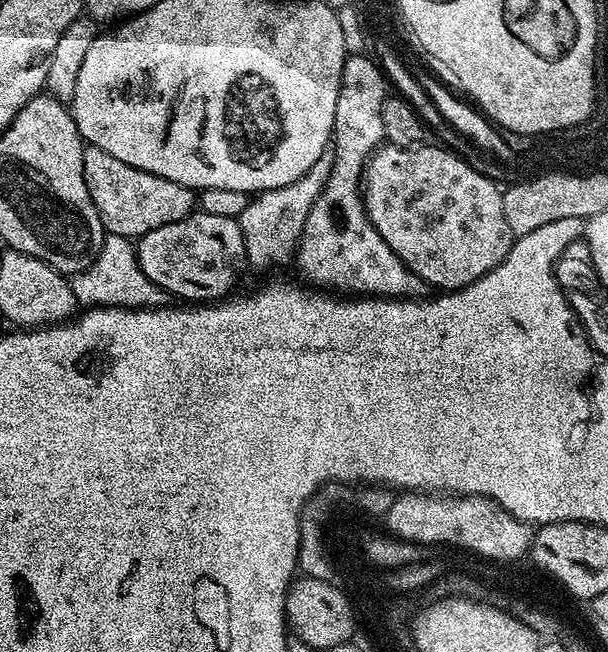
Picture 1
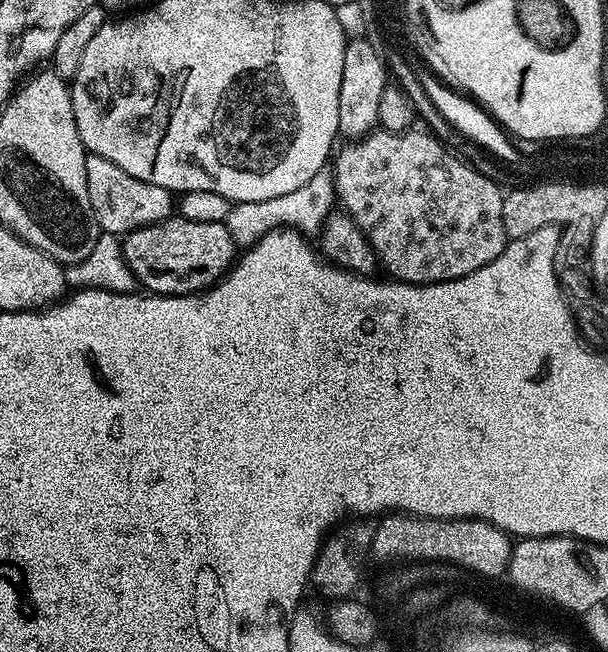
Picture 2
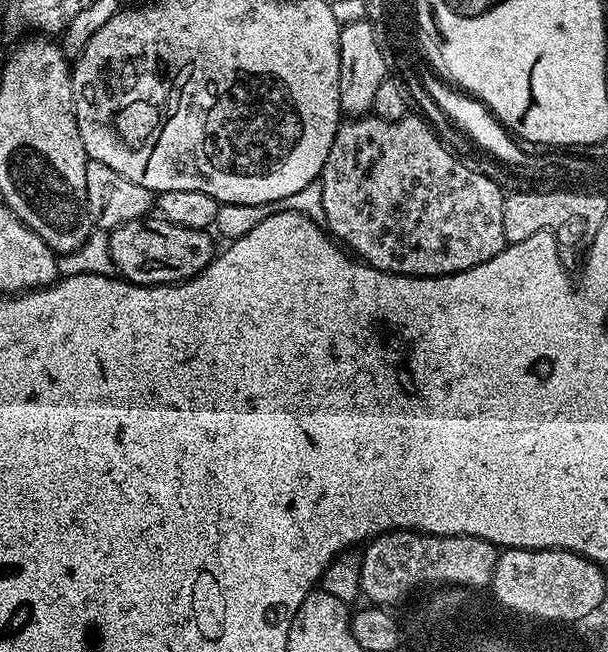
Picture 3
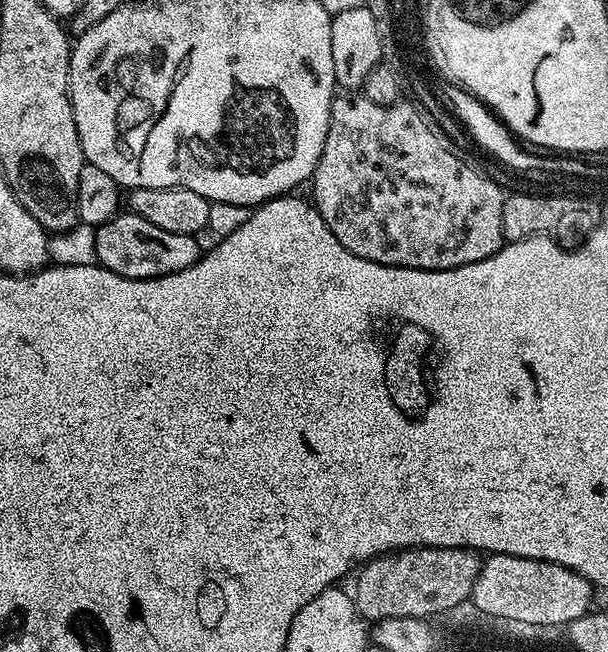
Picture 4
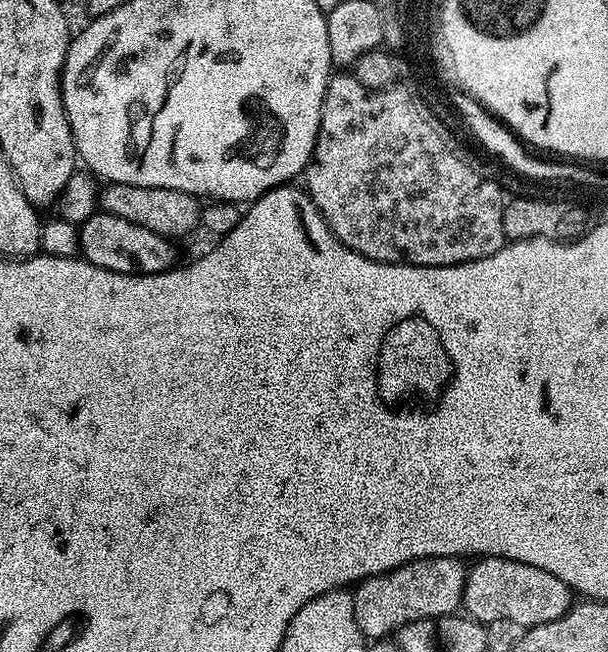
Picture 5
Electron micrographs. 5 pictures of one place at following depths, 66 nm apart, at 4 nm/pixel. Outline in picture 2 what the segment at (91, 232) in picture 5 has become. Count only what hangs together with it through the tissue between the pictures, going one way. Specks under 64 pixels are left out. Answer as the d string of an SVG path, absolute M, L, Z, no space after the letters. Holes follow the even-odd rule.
M169 218L158 224L147 224L123 237L122 247L126 266L136 276L137 285L152 294L185 296L212 287L232 267L238 256L238 247L224 222L190 222Z

